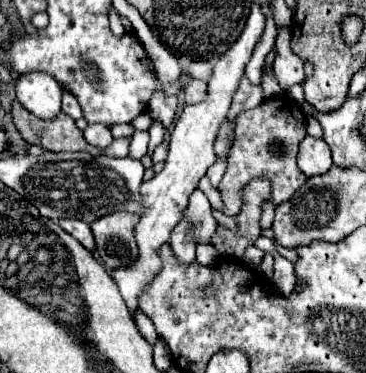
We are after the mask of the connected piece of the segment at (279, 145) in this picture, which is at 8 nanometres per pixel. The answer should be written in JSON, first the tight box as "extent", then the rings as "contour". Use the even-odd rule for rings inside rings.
{"extent":[218,97,308,229],"contour":[[[268,97],[258,107],[242,111],[236,119],[236,141],[228,155],[228,169],[218,185],[224,199],[224,213],[234,217],[240,211],[240,189],[254,177],[268,177],[272,181],[272,199],[266,203],[262,213],[262,229],[272,227],[274,209],[288,201],[294,191],[308,179],[296,165],[296,153],[300,141],[306,137],[306,115],[298,109],[300,105],[286,97]]]}

